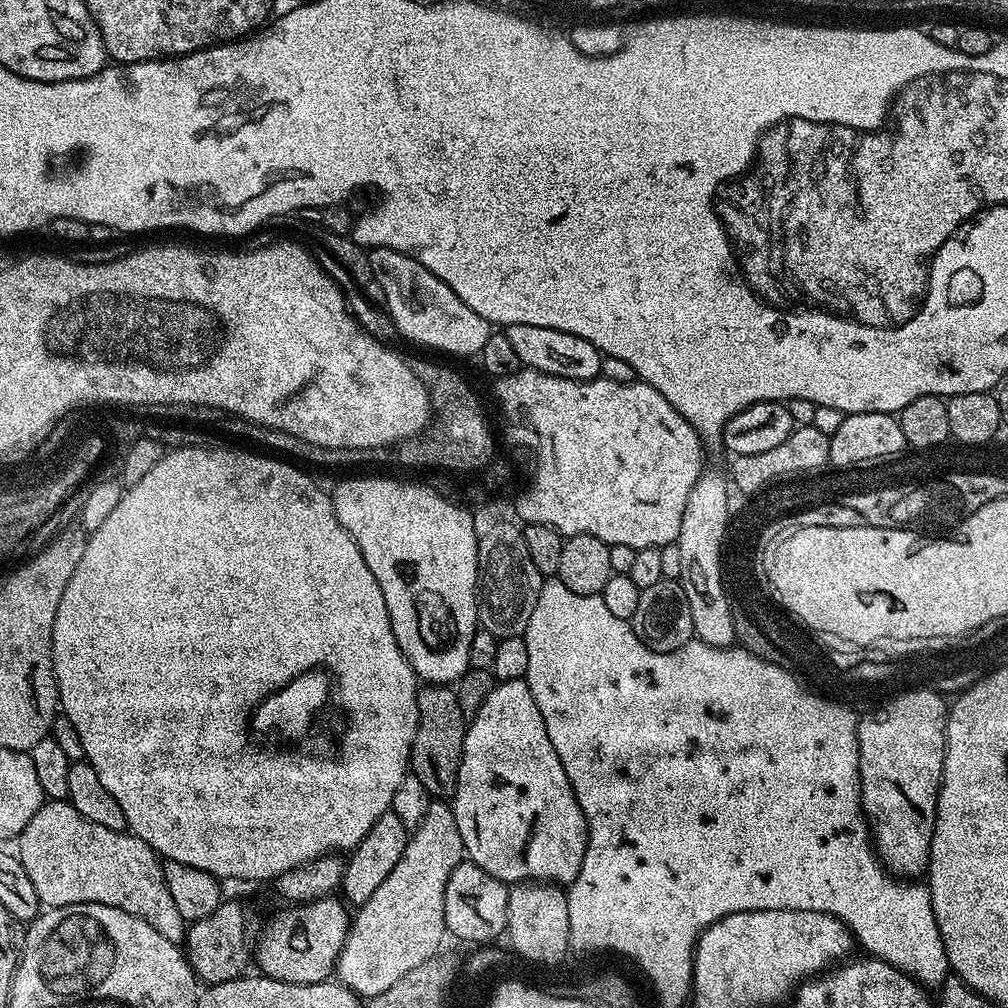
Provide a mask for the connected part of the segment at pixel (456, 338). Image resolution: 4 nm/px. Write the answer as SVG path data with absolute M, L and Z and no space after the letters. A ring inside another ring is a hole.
M389 248L367 249L368 261L374 273L375 283L382 286L384 304L396 323L396 328L408 340L421 344L424 348L437 348L452 356L479 357L486 340L494 333L482 314L470 310L446 282L442 282L426 266L422 266L412 256Z

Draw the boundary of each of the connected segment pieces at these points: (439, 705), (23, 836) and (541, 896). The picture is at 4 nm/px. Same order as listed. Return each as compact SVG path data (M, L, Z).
M428 684L421 687L416 697L418 698L418 730L414 734L411 775L416 776L418 782L422 782L422 786L426 786L429 797L455 797L466 731L466 718L462 714L462 706L458 706L455 691L443 684Z
M48 800L26 823L18 839L18 855L20 864L34 885L34 894L38 894L41 905L48 908L61 908L71 904L105 904L118 910L126 910L126 914L141 916L162 938L170 938L170 942L180 944L186 936L186 922L182 914L178 914L178 905L170 894L170 886L164 881L164 864L161 857L142 838L133 836L131 831L106 830L106 826L98 826L98 822L90 822L74 810L67 800Z
M531 883L509 891L506 906L506 940L524 960L532 964L553 966L561 963L570 952L570 910L567 895L559 887Z

